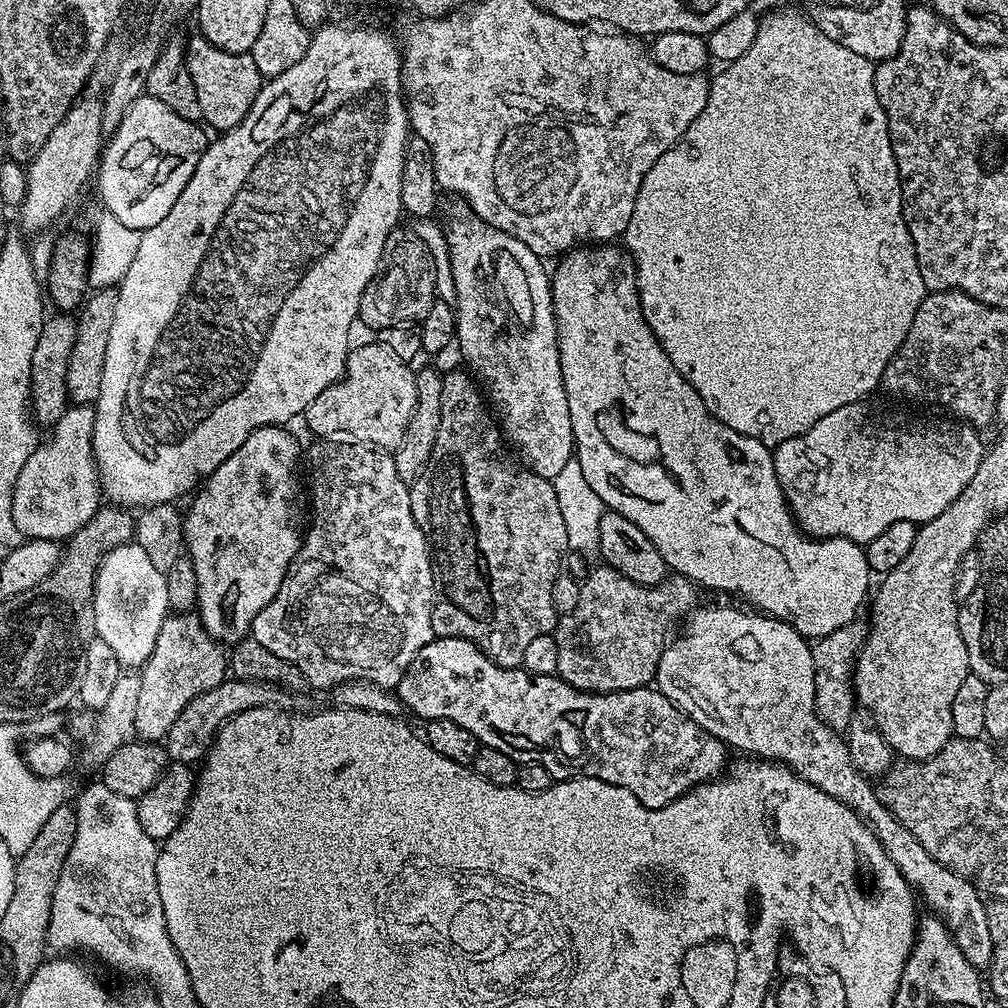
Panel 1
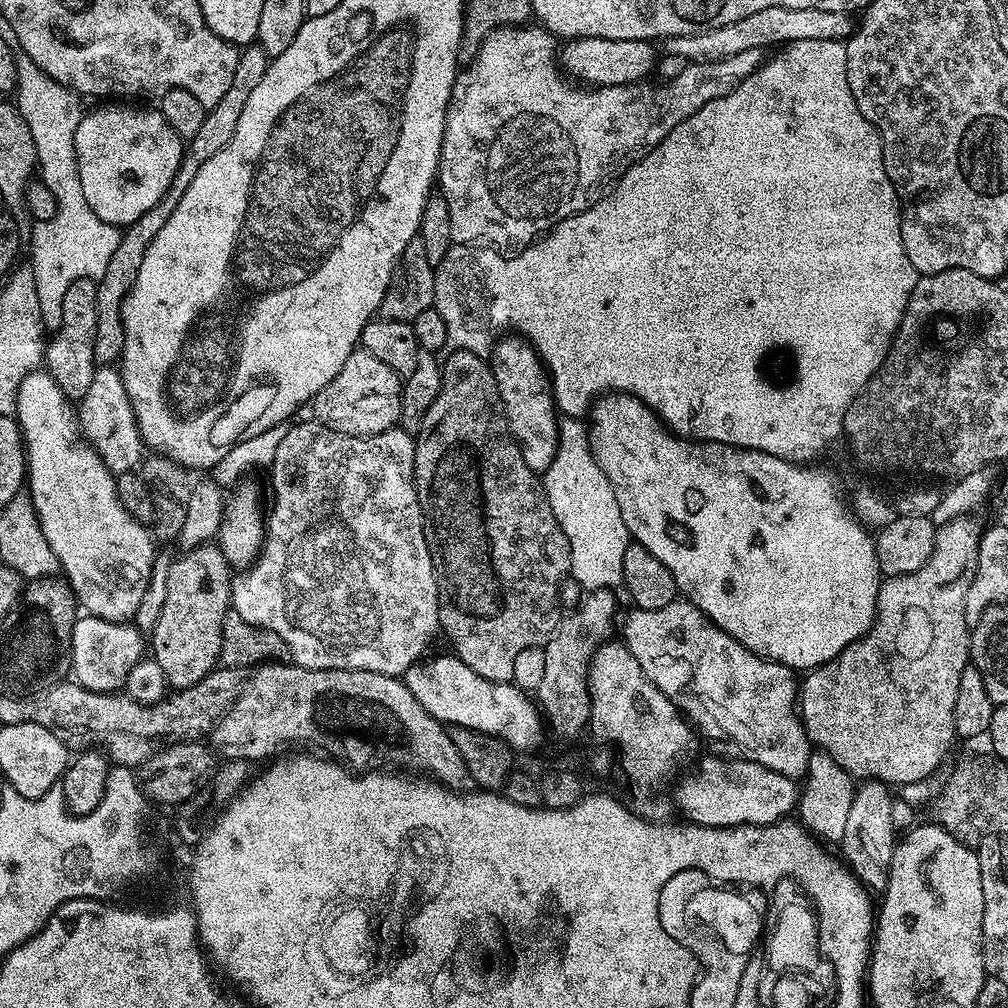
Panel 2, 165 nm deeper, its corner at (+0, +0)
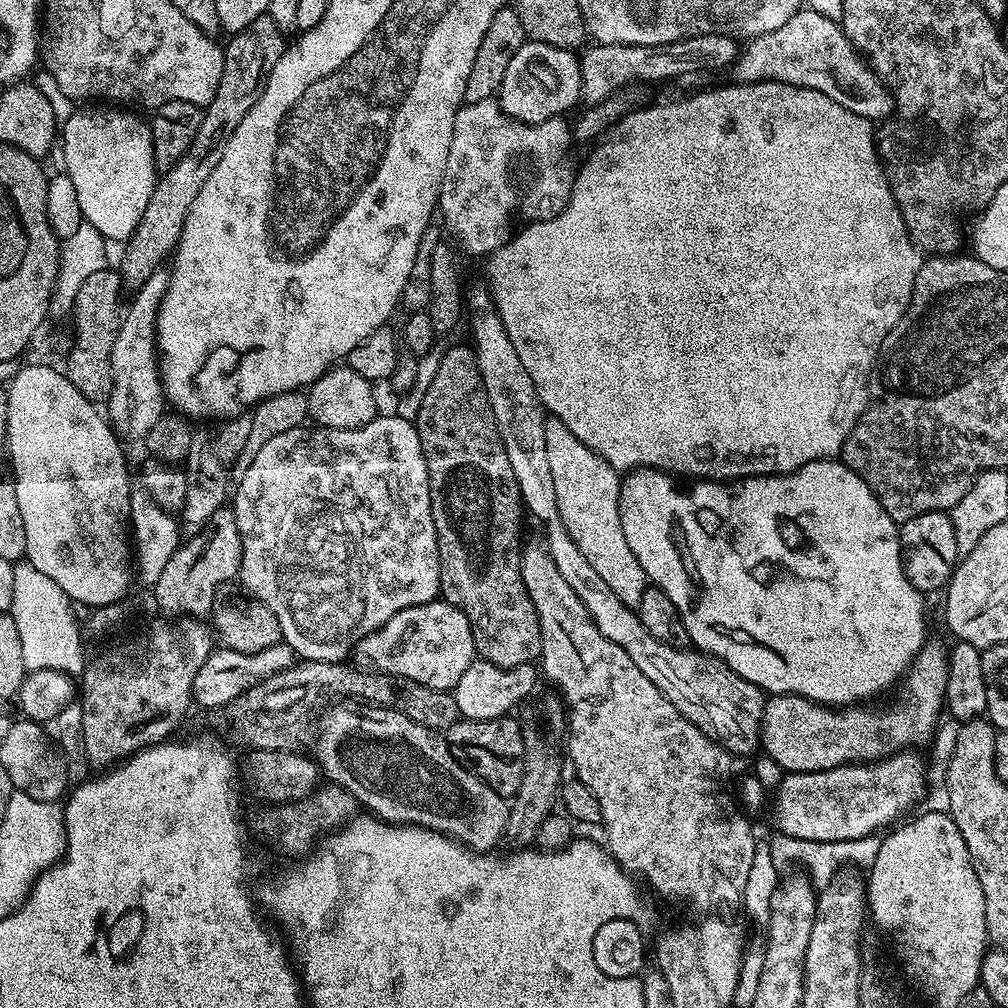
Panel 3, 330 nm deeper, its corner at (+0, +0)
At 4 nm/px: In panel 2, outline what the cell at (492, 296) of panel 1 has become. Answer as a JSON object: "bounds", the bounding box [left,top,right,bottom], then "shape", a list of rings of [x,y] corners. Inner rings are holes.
{"bounds":[490,338,559,474],"shape":[[[508,338],[497,339],[494,347],[491,349],[490,363],[492,373],[496,379],[500,400],[504,404],[504,415],[508,417],[508,428],[512,431],[512,436],[519,446],[523,461],[526,462],[526,466],[532,472],[542,474],[549,468],[557,450],[557,434],[559,430],[557,424],[558,409],[556,400],[552,397],[552,382],[548,378],[548,369],[545,368],[544,361],[541,360],[539,352],[536,352],[527,340],[523,338],[512,338],[516,340],[504,339]]]}

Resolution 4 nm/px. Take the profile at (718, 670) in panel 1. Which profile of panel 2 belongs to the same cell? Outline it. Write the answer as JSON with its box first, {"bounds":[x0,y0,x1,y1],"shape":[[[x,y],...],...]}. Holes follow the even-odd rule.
{"bounds":[622,598,809,778],"shape":[[[683,598],[670,602],[670,606],[662,606],[662,610],[633,607],[631,611],[624,620],[622,643],[634,658],[638,658],[638,666],[642,666],[646,678],[650,678],[650,682],[654,682],[654,686],[658,686],[658,690],[664,692],[689,721],[697,720],[704,727],[705,734],[716,740],[729,740],[745,760],[753,760],[793,778],[807,773],[809,753],[804,752],[804,725],[794,707],[798,700],[798,676],[793,669],[746,650],[746,646],[730,638],[730,634],[721,628],[715,628],[690,601]]]}

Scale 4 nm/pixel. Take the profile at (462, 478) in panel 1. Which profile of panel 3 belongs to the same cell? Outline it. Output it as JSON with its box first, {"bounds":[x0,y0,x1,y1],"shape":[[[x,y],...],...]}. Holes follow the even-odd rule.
{"bounds":[414,343,540,668],"shape":[[[467,343],[464,344],[443,349],[434,382],[427,390],[414,421],[430,482],[430,506],[440,559],[440,596],[460,608],[469,620],[475,655],[479,659],[488,660],[494,666],[513,668],[533,663],[540,655],[538,614],[534,610],[534,602],[530,602],[530,594],[526,594],[520,569],[520,523],[526,519],[526,511],[494,422],[494,410],[490,410],[490,402],[482,386],[476,353]]]}

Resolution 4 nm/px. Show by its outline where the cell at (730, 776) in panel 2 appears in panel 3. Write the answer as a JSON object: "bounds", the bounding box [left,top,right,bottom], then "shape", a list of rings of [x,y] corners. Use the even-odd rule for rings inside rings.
{"bounds":[772,750,928,842],"shape":[[[896,750],[871,762],[843,764],[817,772],[789,772],[781,775],[780,785],[776,788],[776,801],[772,804],[772,816],[776,819],[775,831],[790,835],[791,838],[818,842],[842,842],[843,839],[858,839],[883,833],[905,814],[911,813],[911,808],[923,798],[924,791],[928,788],[928,768],[916,752],[919,751]]]}

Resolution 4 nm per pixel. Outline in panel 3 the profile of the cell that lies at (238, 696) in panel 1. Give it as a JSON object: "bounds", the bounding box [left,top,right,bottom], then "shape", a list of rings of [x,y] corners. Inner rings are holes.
{"bounds":[314,706,509,853],"shape":[[[363,706],[364,708],[336,708],[332,716],[324,720],[324,729],[316,736],[314,759],[321,773],[331,783],[344,788],[356,799],[357,805],[364,804],[371,815],[389,824],[417,824],[440,832],[451,840],[464,844],[473,852],[491,853],[508,830],[509,801],[498,795],[486,782],[472,772],[467,772],[450,754],[448,743],[439,731],[422,726],[406,714],[393,708]]]}

